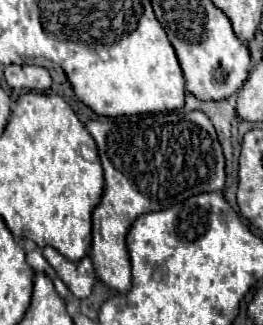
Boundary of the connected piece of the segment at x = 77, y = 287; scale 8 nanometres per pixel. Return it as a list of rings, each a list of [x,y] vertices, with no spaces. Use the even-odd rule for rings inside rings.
[[[44,247],[42,255],[54,267],[56,275],[66,283],[66,287],[72,291],[74,297],[84,299],[92,293],[96,275],[94,275],[92,261],[88,257],[74,263],[74,261],[68,261],[66,257],[62,257],[54,247]]]

